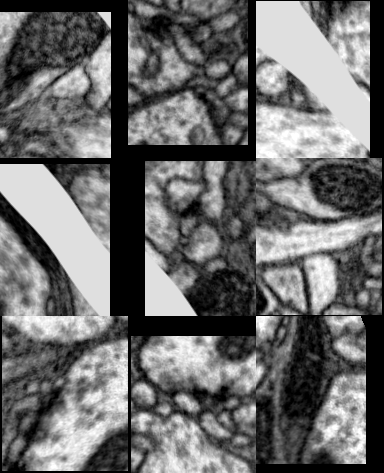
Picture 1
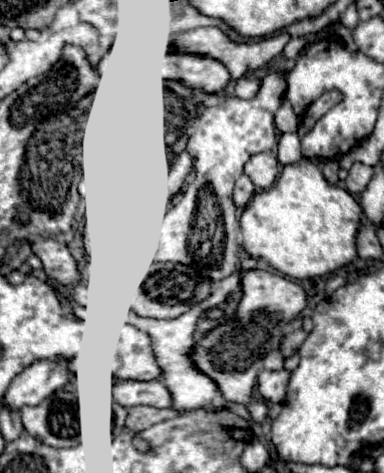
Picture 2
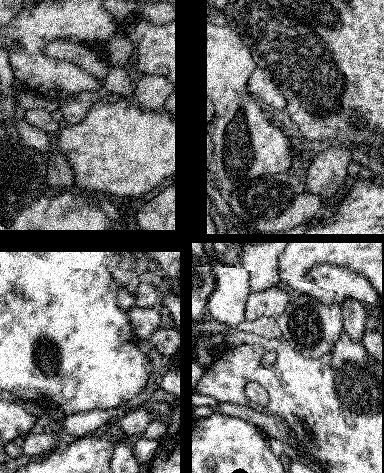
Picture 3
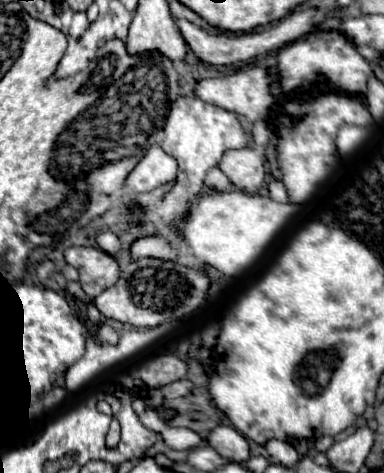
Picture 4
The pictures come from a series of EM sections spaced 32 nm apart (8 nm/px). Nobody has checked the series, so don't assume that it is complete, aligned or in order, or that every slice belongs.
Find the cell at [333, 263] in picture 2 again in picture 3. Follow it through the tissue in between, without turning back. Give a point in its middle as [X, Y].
[118, 149]

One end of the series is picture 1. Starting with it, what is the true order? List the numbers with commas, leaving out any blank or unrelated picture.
1, 4, 3, 2

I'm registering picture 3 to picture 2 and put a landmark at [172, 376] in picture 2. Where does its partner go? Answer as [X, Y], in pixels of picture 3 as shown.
[239, 293]

